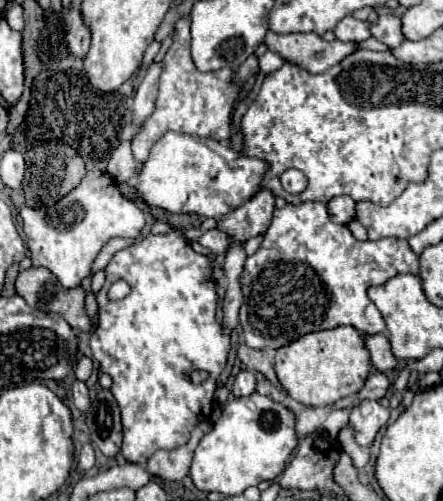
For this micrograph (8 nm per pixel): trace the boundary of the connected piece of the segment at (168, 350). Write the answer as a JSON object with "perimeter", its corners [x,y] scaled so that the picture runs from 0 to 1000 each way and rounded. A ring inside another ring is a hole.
{"perimeter":[[[386,457],[381,465],[368,465],[368,469],[345,469],[336,465],[327,477],[318,477],[314,485],[305,489],[291,489],[273,501],[264,501],[255,509],[255,517],[242,525],[237,533],[237,545],[242,545],[242,557],[237,557],[237,569],[233,577],[219,585],[219,605],[223,605],[223,641],[219,641],[219,653],[205,669],[205,701],[210,701],[210,713],[223,721],[228,729],[228,741],[233,745],[246,745],[255,752],[255,768],[251,768],[251,784],[255,792],[264,796],[264,808],[273,816],[273,840],[278,840],[278,888],[273,888],[273,908],[291,920],[291,924],[309,924],[318,932],[327,932],[332,916],[359,900],[359,896],[400,896],[409,888],[418,888],[427,880],[427,864],[431,856],[449,844],[449,840],[467,840],[476,832],[476,800],[481,800],[481,784],[485,784],[485,772],[490,772],[490,752],[499,749],[499,741],[508,737],[508,725],[512,725],[512,709],[517,709],[517,697],[521,697],[521,685],[517,685],[517,673],[503,665],[503,653],[490,645],[490,601],[494,601],[494,589],[490,589],[490,565],[476,557],[476,521],[467,509],[454,509],[454,505],[440,505],[431,497],[431,489],[422,485],[418,469],[409,457]],[[264,557],[278,557],[296,569],[296,585],[273,597],[273,601],[246,601],[242,597],[242,581],[246,581],[246,565],[260,565]],[[418,737],[463,737],[476,745],[476,752],[454,764],[454,768],[436,768],[427,760],[418,760]]]}

